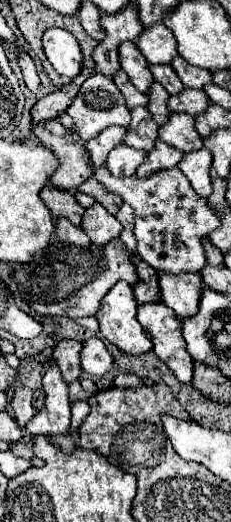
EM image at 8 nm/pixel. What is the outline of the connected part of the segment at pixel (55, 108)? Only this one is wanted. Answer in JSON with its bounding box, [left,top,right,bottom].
[31,69,93,125]

